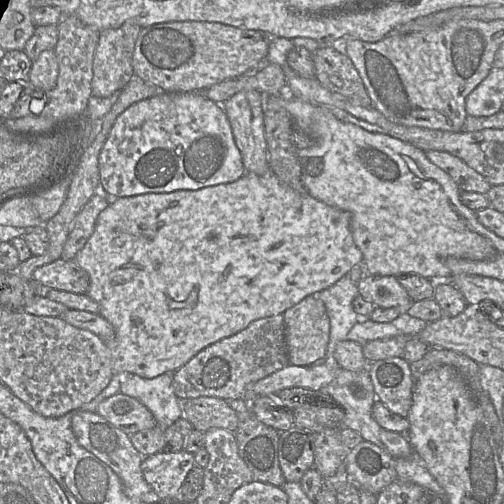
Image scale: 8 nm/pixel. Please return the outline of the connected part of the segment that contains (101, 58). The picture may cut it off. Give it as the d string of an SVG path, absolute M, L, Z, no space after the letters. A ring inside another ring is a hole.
M124 23L119 28L100 32L92 65L92 96L106 98L114 94L119 95L119 92L134 78L132 56L140 30L141 27L134 23Z

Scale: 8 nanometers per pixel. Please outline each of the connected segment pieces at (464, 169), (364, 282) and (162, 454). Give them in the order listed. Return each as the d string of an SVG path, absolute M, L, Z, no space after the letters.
M425 151L434 165L445 171L461 192L487 194L492 185L460 158L444 151Z
M365 274L357 283L358 293L366 301L374 304L375 307L380 308L394 308L400 309L401 313L407 312L413 301L409 297L406 290L401 286L395 276L381 276Z
M163 450L143 456L141 470L154 498L178 499L181 486L194 465L194 454L186 450Z

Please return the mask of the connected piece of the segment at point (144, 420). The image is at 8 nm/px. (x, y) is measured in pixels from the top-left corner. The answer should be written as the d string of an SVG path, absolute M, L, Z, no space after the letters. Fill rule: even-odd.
M121 392L104 399L98 405L96 413L127 435L157 425L154 416L145 405L136 398Z

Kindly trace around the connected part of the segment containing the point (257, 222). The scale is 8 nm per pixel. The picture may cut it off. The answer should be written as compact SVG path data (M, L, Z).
M271 170L263 175L245 173L237 181L198 190L110 199L109 205L98 215L93 233L74 260L90 278L90 286L85 294L99 304L99 314L115 329L115 338L106 342L112 354L113 374L129 372L151 379L166 372L175 372L206 346L243 330L254 320L283 314L306 296L334 285L363 261L363 255L352 236L350 219L349 212L313 198L306 189L304 192L293 189Z

